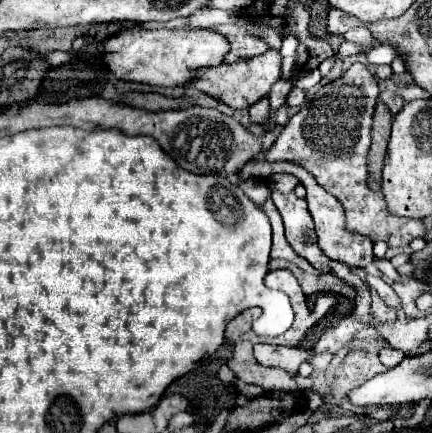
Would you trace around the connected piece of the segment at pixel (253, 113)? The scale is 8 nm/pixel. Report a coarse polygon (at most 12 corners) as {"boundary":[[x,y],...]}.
{"boundary":[[268,98],[250,108],[250,118],[260,122],[270,112]]}

